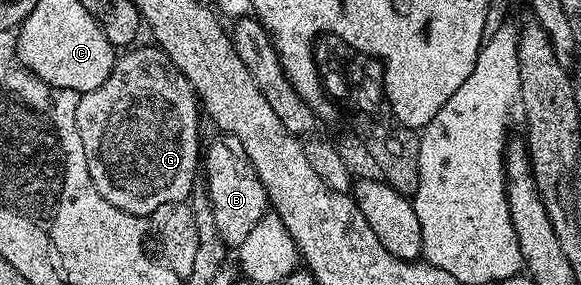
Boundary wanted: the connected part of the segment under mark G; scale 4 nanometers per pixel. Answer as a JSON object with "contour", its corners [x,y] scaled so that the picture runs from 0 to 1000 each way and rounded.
{"contour":[[[270,165],[238,168],[212,182],[217,189],[198,211],[186,277],[179,277],[165,319],[136,337],[131,446],[138,460],[138,502],[145,502],[151,614],[158,614],[165,670],[172,670],[193,726],[207,726],[207,740],[251,768],[269,726],[282,726],[282,712],[320,705],[336,660],[334,618],[344,607],[344,358],[324,277],[294,221],[286,186]]]}

